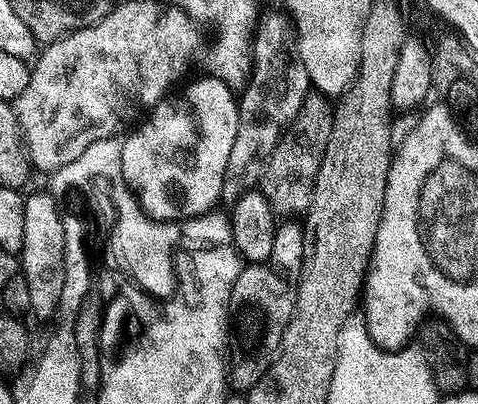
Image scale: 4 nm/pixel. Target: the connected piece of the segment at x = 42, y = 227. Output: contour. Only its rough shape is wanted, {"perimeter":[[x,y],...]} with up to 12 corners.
{"perimeter":[[48,190],[24,198],[20,272],[30,312],[66,296],[64,216]]}

